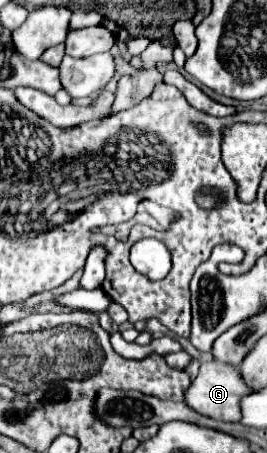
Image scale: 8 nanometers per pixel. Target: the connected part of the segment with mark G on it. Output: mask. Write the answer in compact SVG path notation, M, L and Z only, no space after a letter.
M205 362L199 368L199 376L191 382L191 386L187 388L185 394L185 404L189 408L193 408L195 412L215 418L215 420L223 420L223 422L239 422L241 420L241 408L239 408L239 400L243 396L251 394L251 390L243 384L241 374L237 368L223 364L223 362Z

